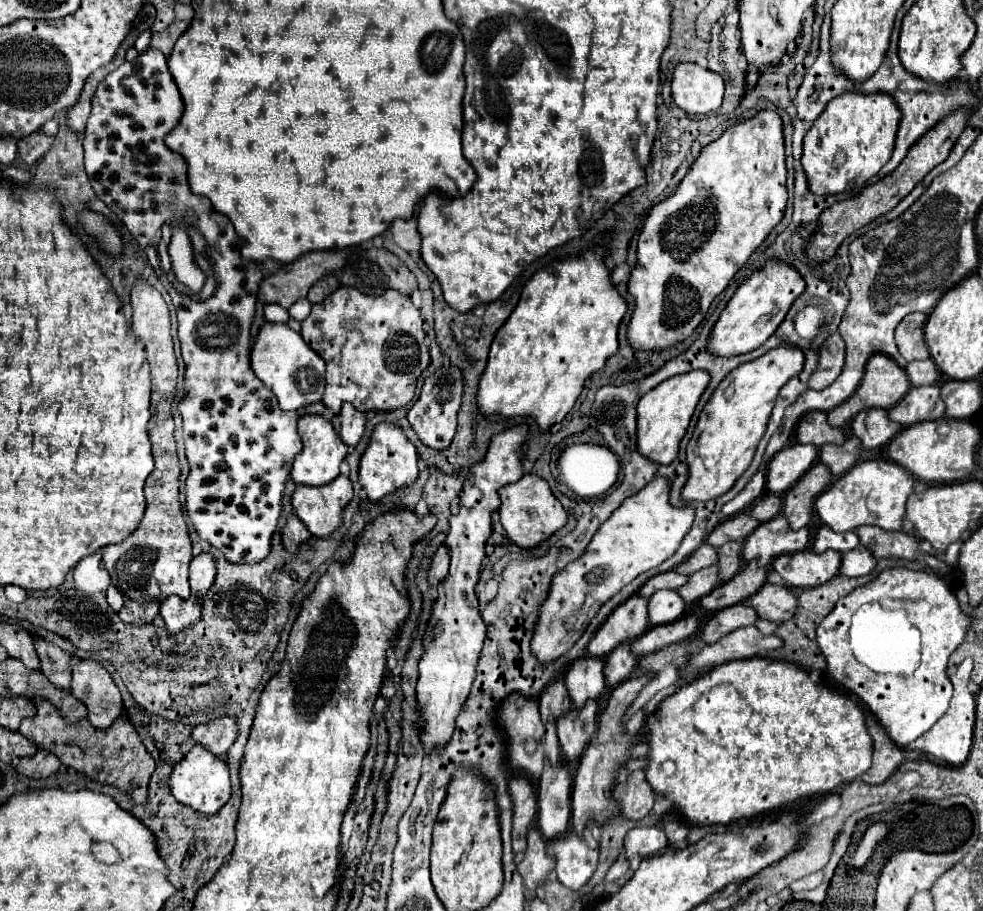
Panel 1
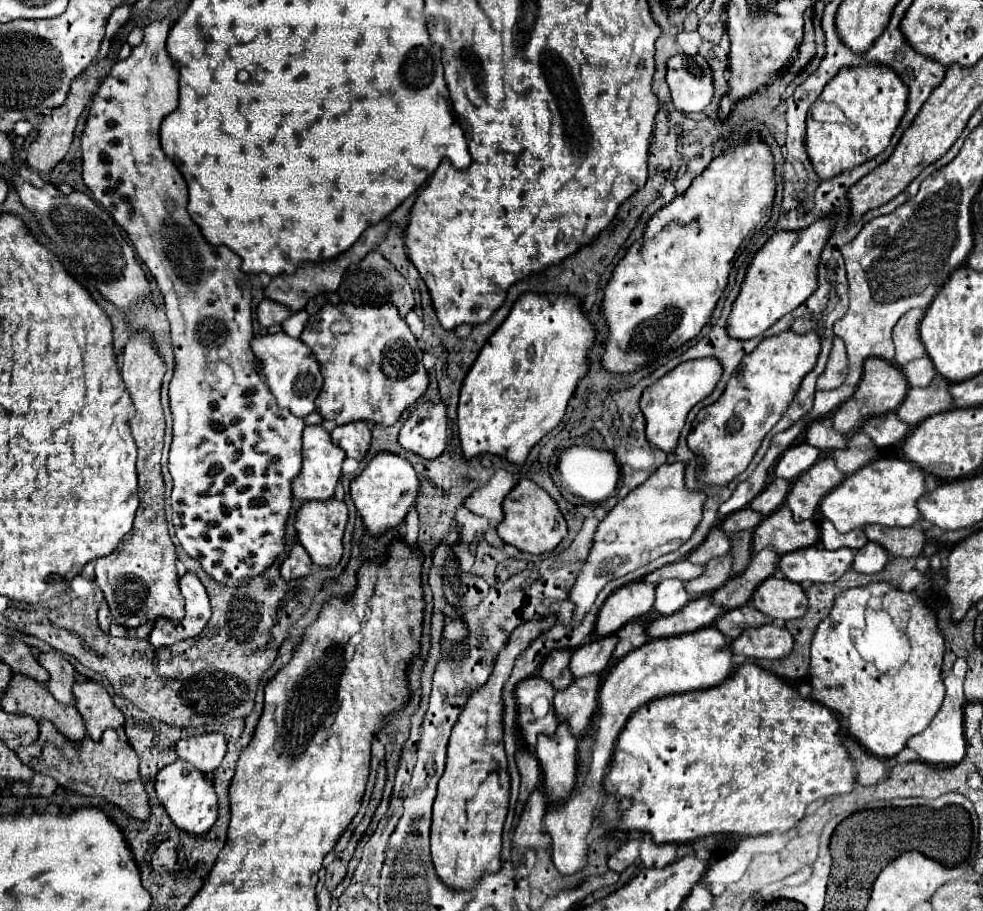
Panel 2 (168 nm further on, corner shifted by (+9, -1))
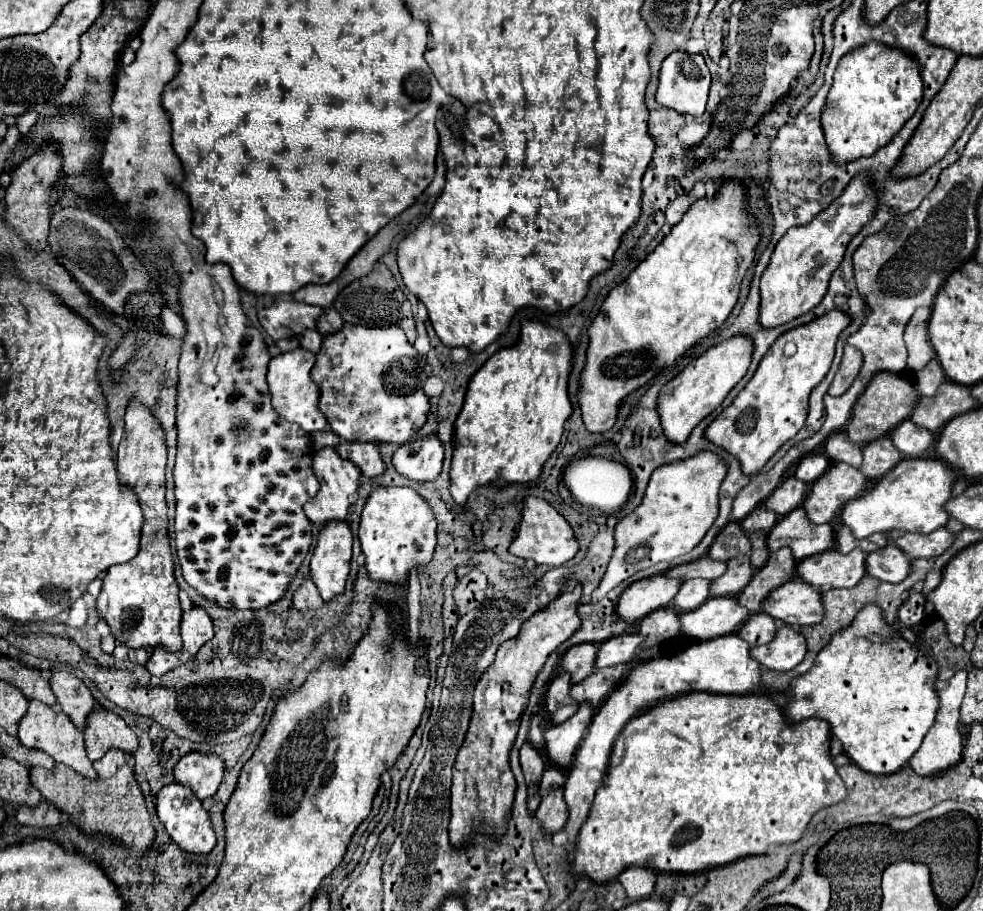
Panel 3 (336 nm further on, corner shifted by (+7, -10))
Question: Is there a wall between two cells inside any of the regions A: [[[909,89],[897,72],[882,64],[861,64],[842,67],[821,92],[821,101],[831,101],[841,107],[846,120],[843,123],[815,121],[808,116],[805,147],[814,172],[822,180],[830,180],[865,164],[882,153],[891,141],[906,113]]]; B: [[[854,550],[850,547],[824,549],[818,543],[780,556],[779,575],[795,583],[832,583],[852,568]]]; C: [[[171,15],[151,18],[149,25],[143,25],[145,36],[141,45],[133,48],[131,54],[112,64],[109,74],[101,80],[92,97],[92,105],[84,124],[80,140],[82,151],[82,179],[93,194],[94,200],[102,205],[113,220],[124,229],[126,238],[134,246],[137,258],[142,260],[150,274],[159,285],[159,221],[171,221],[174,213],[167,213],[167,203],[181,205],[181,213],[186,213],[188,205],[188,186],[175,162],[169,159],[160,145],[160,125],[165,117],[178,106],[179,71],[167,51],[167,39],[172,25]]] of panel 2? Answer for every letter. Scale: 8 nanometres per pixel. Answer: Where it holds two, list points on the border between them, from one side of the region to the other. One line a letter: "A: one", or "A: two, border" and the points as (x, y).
A: one
B: one
C: one

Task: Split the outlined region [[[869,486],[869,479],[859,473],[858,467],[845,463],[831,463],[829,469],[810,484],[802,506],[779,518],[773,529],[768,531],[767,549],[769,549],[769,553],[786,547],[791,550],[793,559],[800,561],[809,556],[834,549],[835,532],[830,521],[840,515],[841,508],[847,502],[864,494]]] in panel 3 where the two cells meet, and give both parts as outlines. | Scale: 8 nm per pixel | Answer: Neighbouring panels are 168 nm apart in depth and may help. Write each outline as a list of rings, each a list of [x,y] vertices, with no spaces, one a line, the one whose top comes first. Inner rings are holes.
[[[831,463],[829,469],[810,484],[802,507],[807,521],[826,524],[840,515],[847,502],[866,492],[870,482],[859,473],[858,467]]]
[[[802,506],[791,510],[779,518],[771,531],[768,531],[767,549],[769,553],[786,547],[791,550],[796,561],[834,549],[835,536],[830,523],[812,524],[807,521]]]

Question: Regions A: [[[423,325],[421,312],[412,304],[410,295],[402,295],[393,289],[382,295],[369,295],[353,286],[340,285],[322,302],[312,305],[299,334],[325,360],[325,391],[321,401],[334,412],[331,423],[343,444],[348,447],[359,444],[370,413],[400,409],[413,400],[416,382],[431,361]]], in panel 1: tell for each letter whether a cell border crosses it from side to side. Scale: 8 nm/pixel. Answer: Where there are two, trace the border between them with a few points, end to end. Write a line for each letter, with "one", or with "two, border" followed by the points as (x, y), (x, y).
A: two, border (334, 414), (345, 401), (349, 401), (358, 410), (368, 414)

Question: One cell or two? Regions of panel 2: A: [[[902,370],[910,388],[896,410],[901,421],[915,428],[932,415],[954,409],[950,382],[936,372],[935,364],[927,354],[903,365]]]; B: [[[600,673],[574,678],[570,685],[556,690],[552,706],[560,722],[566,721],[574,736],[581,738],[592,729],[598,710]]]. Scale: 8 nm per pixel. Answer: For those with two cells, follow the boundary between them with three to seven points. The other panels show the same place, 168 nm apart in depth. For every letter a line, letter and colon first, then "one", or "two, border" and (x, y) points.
A: two, border (936, 372), (927, 385), (912, 386), (910, 388)
B: one

